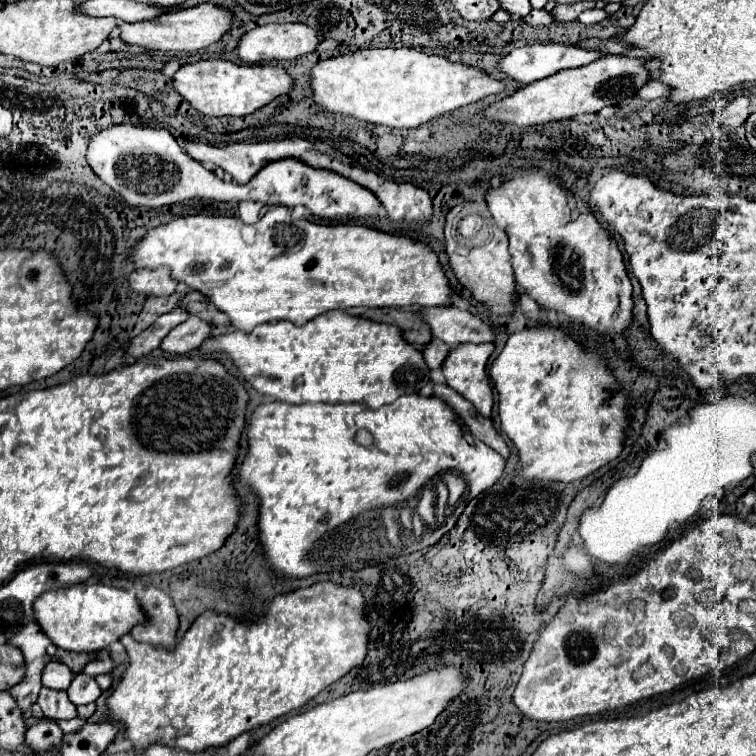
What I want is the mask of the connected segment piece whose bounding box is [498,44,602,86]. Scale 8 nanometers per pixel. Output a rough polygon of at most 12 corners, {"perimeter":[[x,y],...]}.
{"perimeter":[[534,44],[498,68],[520,86],[586,66],[602,52],[574,44]]}

